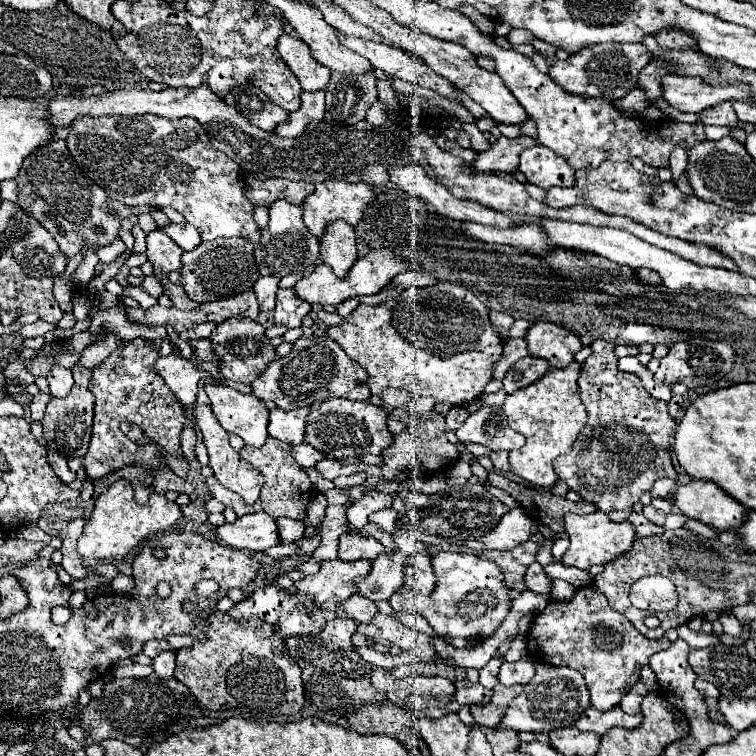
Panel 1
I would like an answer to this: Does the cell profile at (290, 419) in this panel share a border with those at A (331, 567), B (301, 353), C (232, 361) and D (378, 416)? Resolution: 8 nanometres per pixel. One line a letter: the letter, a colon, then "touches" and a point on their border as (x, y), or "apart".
A: apart
B: touches (291, 409)
C: apart
D: touches (305, 425)

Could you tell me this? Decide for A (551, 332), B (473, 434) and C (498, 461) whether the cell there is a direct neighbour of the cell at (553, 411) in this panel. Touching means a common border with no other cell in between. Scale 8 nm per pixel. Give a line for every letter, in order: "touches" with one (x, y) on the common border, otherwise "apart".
A: touches (563, 367)
B: touches (514, 430)
C: touches (508, 461)

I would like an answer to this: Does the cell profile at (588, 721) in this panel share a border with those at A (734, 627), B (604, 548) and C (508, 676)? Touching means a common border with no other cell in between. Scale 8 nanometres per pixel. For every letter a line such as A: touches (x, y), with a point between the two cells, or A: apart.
A: apart
B: apart
C: apart

